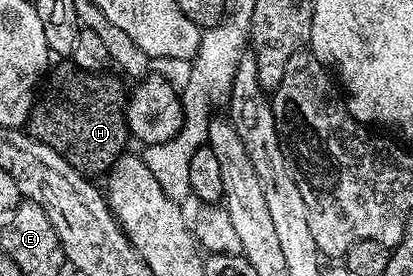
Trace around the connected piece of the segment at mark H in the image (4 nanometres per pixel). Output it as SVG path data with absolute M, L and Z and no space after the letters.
M59 63L55 67L46 78L47 90L44 93L42 90L41 96L34 102L25 124L26 132L53 147L53 151L61 154L80 174L91 179L98 178L98 173L106 174L128 148L129 134L124 113L128 90L123 90L122 83L111 71L86 73L67 63Z

